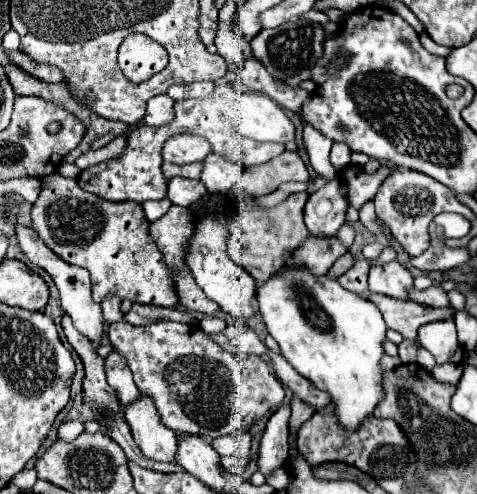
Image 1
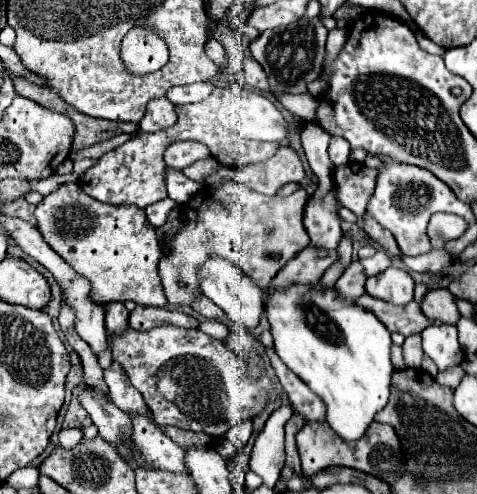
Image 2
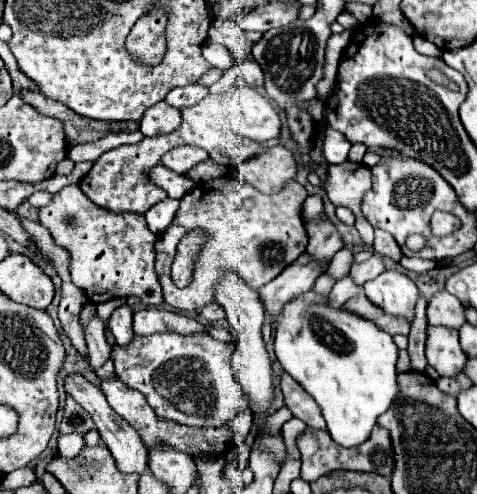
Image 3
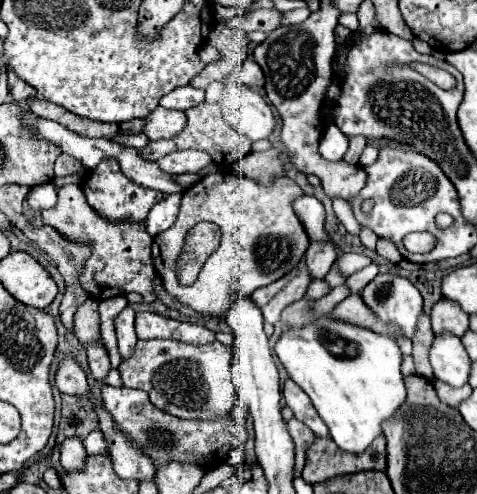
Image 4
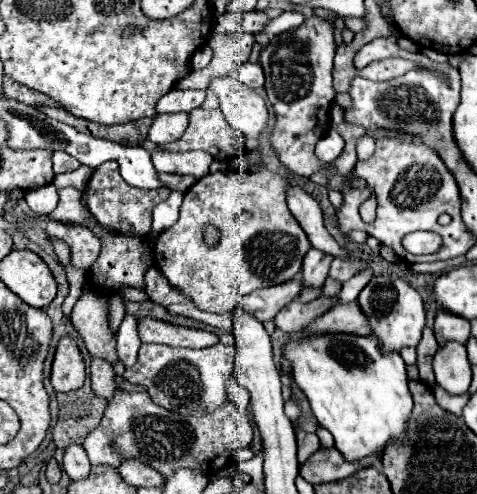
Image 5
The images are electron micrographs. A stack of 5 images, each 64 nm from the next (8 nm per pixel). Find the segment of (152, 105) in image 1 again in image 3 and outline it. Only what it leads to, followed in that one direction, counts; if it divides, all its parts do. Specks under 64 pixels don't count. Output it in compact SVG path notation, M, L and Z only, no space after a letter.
M158 102L148 108L140 120L140 130L144 136L170 134L182 124L182 114L176 108L170 108L166 102Z

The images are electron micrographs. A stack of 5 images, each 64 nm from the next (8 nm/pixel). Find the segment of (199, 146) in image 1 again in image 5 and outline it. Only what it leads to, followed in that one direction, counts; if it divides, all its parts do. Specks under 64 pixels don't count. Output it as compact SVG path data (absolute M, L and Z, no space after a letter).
M156 146L148 148L152 164L158 172L182 174L202 178L208 174L208 166L214 160L208 152L168 152Z

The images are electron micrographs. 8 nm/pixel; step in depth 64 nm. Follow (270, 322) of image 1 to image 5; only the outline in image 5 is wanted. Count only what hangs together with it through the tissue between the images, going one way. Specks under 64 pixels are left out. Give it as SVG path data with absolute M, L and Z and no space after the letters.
M308 336L308 338L302 338L302 340L286 344L284 346L284 354L292 362L292 376L294 376L296 386L306 394L306 398L310 402L310 408L312 408L316 420L320 422L320 426L326 428L334 436L336 450L340 450L344 460L360 462L362 458L368 458L368 456L382 456L390 442L404 442L408 438L408 424L410 424L414 400L412 400L412 394L410 394L410 388L408 388L406 364L404 364L400 354L392 356L392 352L380 352L380 344L376 344L376 340L372 340L372 336Z

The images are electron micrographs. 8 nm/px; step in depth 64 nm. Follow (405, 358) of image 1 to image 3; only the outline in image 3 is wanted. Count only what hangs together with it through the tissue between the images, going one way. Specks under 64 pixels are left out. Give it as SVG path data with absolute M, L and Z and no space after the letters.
M420 296L416 304L416 318L412 322L410 334L408 334L408 354L412 360L412 370L426 372L426 330L428 330L428 318L426 318L426 300Z

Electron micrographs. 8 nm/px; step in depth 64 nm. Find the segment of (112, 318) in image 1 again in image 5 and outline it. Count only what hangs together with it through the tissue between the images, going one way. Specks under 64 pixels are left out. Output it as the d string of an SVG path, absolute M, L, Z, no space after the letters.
M124 316L120 330L118 330L118 340L116 340L116 350L120 356L120 362L124 364L124 368L132 368L136 364L138 358L138 350L140 350L140 338L138 338L138 322L134 316Z

